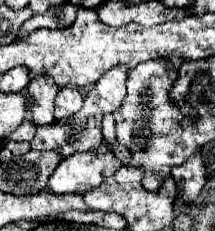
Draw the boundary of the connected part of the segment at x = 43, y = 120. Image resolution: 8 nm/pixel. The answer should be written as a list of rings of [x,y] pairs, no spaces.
[[[40,76],[28,84],[28,98],[30,98],[30,112],[32,112],[32,122],[46,126],[52,124],[52,114],[54,114],[54,100],[58,94],[58,86],[52,78]]]

